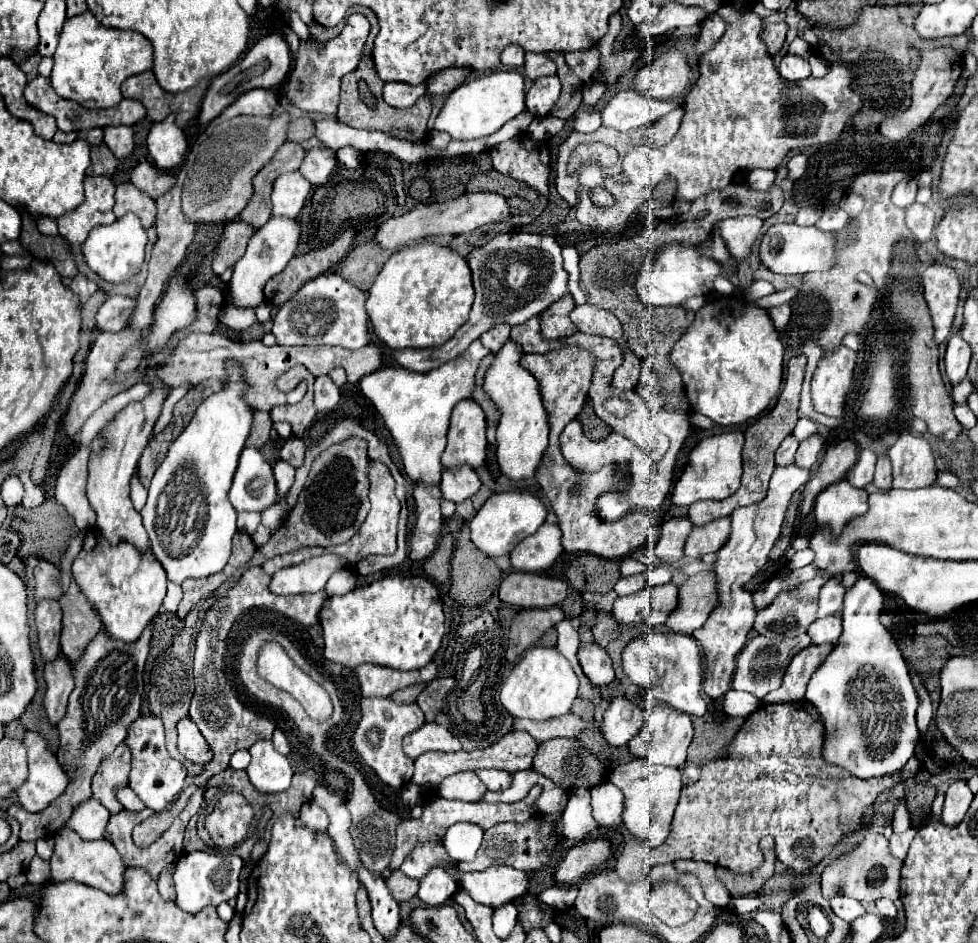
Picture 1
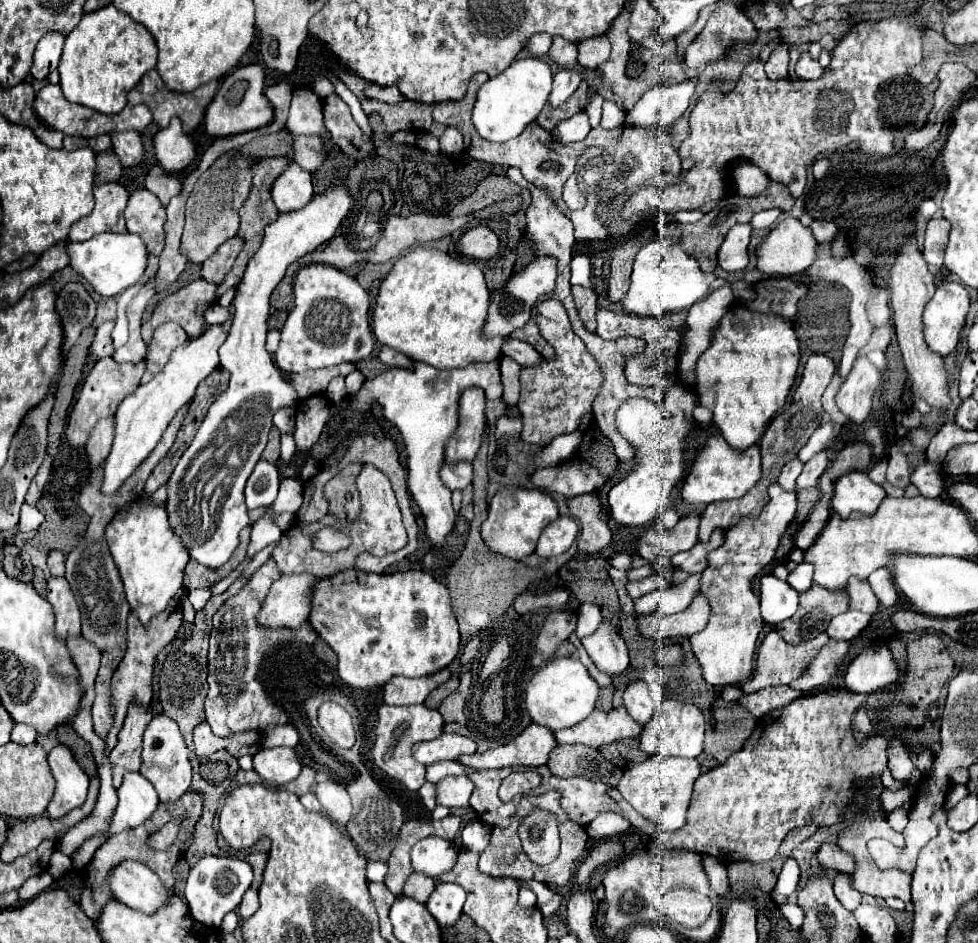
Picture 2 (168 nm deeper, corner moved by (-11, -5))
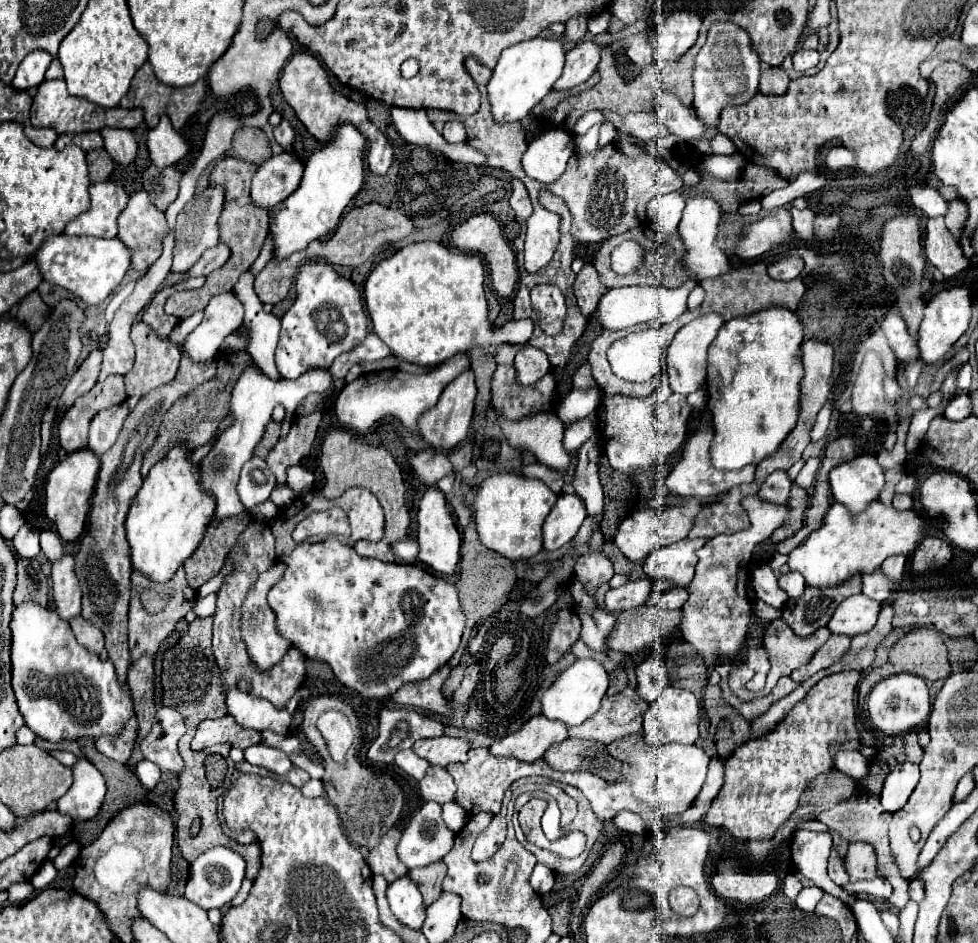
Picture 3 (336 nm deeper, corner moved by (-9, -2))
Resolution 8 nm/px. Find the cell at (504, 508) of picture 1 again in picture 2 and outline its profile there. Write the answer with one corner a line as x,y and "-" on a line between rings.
505,488
505,490
499,490
489,504
489,514
481,526
481,536
489,550
513,560
521,560
535,550
535,544
543,528
555,522
557,518
559,518
557,502
547,492

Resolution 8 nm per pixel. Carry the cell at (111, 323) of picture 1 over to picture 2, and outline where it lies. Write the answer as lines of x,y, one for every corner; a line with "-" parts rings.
107,320
103,322
99,328
97,328
97,336
89,348
89,352
95,356
95,358
103,358
103,356
111,356
115,352
113,348
113,340
111,340
111,332
113,332
113,326
115,322
113,320

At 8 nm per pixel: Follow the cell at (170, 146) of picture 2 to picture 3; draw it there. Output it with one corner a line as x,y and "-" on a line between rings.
163,115
159,125
149,131
149,135
147,135
147,149
149,149
151,161
159,169
173,165
173,163
177,163
179,159
183,159
187,155
187,143
173,129
173,125
171,125
167,115

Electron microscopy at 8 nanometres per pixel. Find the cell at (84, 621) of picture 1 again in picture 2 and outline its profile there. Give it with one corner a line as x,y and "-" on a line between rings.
187,406
181,410
181,414
177,414
177,418
171,420
171,424
167,426
161,442
155,446
155,450
149,454
149,458
135,470
135,474
121,486
121,490
115,496
103,496
99,492
101,480
103,480
103,464
93,470
89,484
79,494
79,508
91,520
89,520
85,536
81,538
81,544
67,554
67,572
65,572
65,578
71,584
71,590
73,590
75,598
77,598
77,604
81,606
81,624
83,624
81,636
87,642
93,642
101,650
101,666
99,666
99,672
97,672
97,678
95,678
95,702
93,702
93,724
95,724
95,732
101,734
101,738
107,734
107,730
111,728
111,722
113,722
109,680
111,680
111,674
115,672
117,664
121,662
121,658
125,654
125,630
127,630
127,614
129,614
129,604
125,602
123,584
121,584
119,572
115,568
115,562
113,562
113,558
109,554
107,542
103,538
103,530
105,530
107,522
113,518
115,506
125,504
129,500
137,500
143,494
143,484
145,484
147,476
151,474
155,464
173,446
175,436
177,436
177,432
181,428
181,422
183,422
185,414
187,414

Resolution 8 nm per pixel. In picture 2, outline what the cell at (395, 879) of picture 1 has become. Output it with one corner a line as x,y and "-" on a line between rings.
413,872
413,874
407,878
407,882
405,882
403,894
409,896
409,898
413,898
413,900
417,900
417,902
421,902
421,904
425,904
425,902
429,900
433,888
435,888
435,880
433,880
433,878

